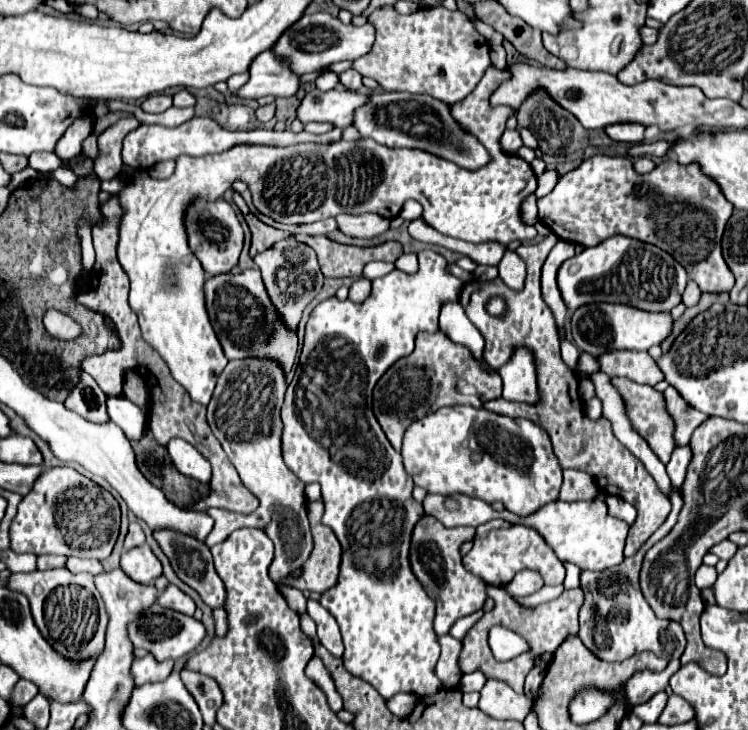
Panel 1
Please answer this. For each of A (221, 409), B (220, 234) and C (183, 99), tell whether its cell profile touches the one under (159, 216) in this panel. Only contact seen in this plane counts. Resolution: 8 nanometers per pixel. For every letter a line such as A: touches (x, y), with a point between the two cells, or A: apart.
A: touches (215, 383)
B: touches (186, 232)
C: apart

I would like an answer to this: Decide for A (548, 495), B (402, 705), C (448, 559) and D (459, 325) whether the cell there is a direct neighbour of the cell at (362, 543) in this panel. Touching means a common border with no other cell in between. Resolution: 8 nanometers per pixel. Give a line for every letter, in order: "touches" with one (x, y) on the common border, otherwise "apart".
A: touches (405, 469)
B: touches (405, 691)
C: touches (420, 581)
D: touches (440, 310)

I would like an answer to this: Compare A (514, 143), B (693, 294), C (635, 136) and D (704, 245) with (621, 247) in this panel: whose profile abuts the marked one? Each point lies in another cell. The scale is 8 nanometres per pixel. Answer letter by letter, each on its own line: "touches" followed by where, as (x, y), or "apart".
A: apart
B: touches (684, 290)
C: apart
D: touches (646, 243)

